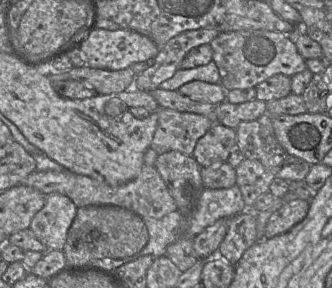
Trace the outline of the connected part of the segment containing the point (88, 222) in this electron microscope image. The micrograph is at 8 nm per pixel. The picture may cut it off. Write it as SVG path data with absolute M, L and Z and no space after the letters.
M98 205L98 206L84 206L84 207L78 207L76 215L73 219L73 222L67 232L66 236L66 243L64 245L64 254L66 257L66 262L67 262L67 267L72 267L72 268L82 268L90 265L96 265L94 262L95 260L98 259L124 259L124 258L129 258L137 253L139 253L149 242L149 233L146 227L146 224L142 217L139 215L135 214L134 212L127 210L122 207L117 207L117 206L110 206L110 205Z

